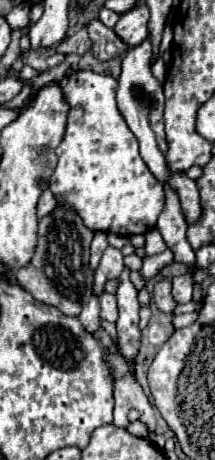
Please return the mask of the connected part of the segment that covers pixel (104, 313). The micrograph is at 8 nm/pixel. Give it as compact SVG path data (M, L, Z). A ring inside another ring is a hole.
M102 294L100 296L100 318L108 320L108 322L116 322L118 310L116 310L114 294Z

